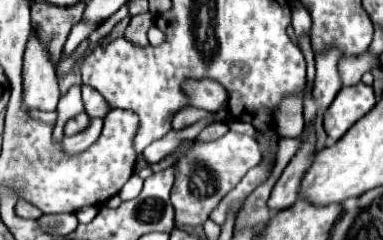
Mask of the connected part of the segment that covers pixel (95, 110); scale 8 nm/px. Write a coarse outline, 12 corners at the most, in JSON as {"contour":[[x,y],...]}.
{"contour":[[81,85],[89,117],[105,117],[105,99],[89,85]]}

